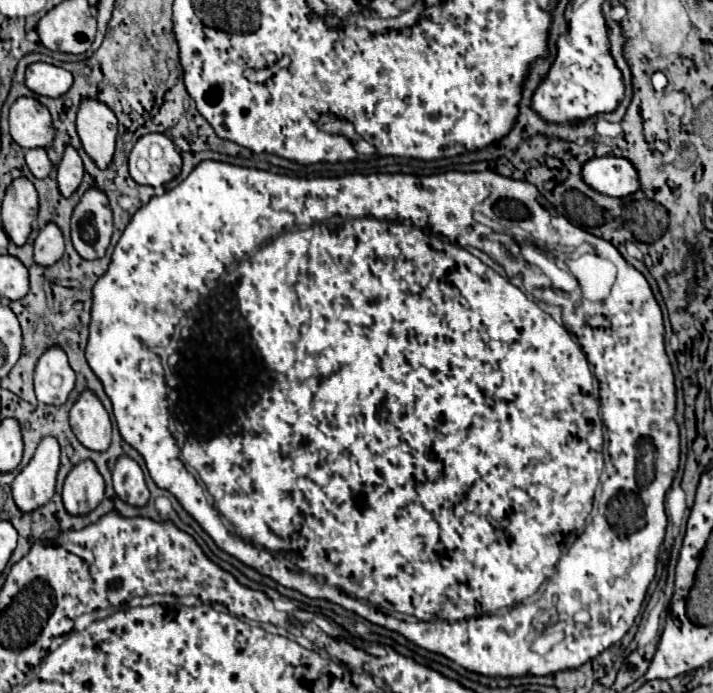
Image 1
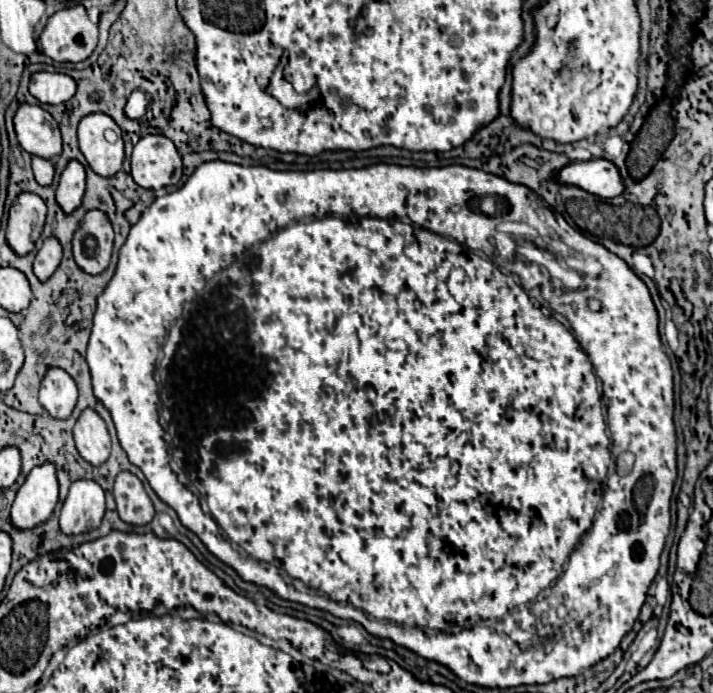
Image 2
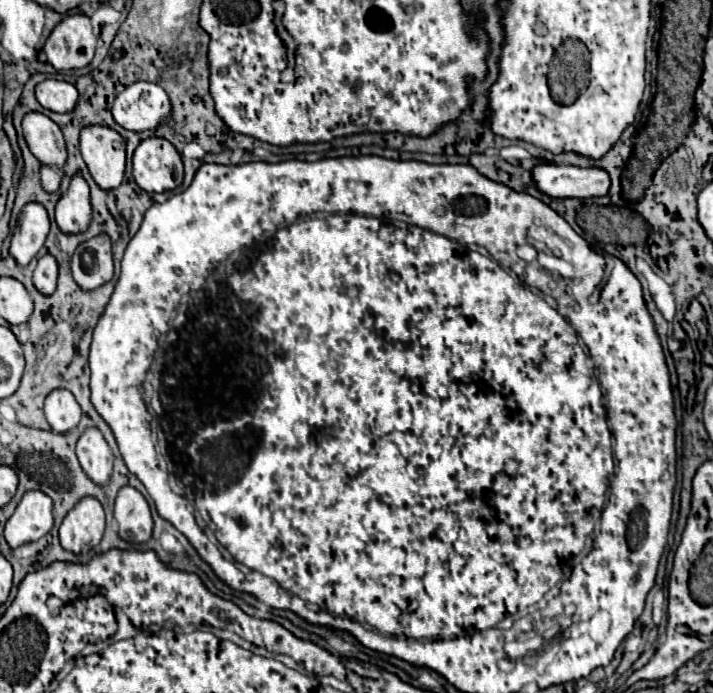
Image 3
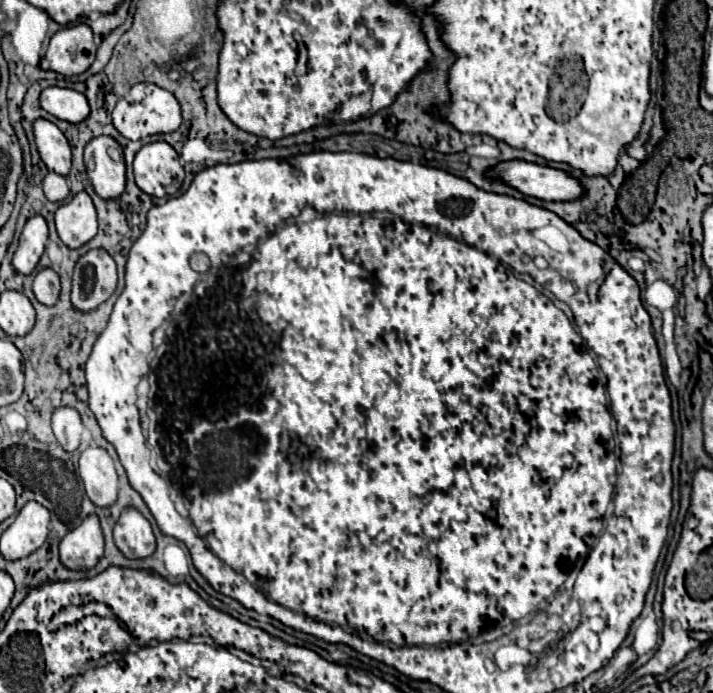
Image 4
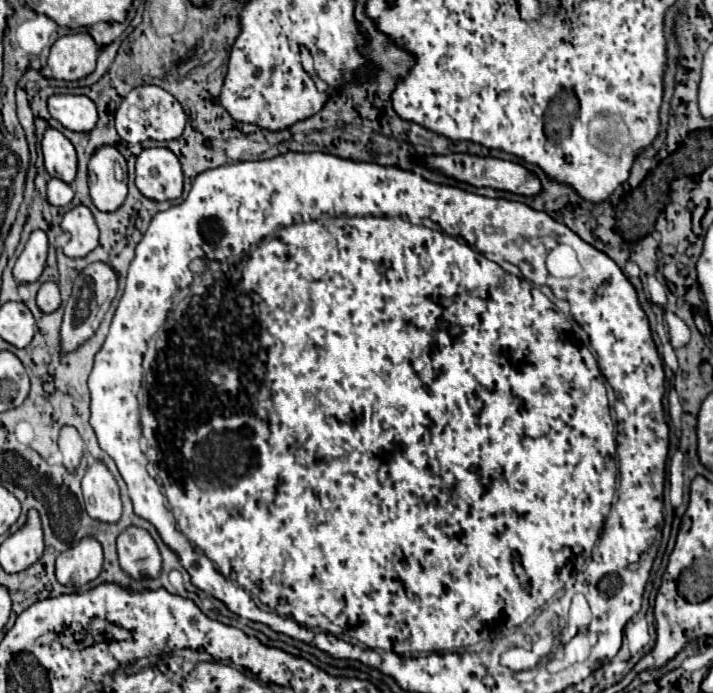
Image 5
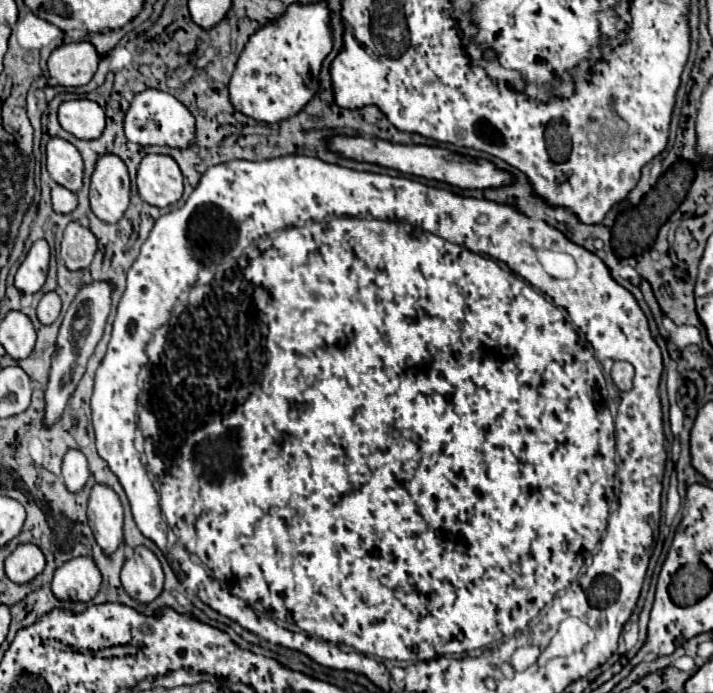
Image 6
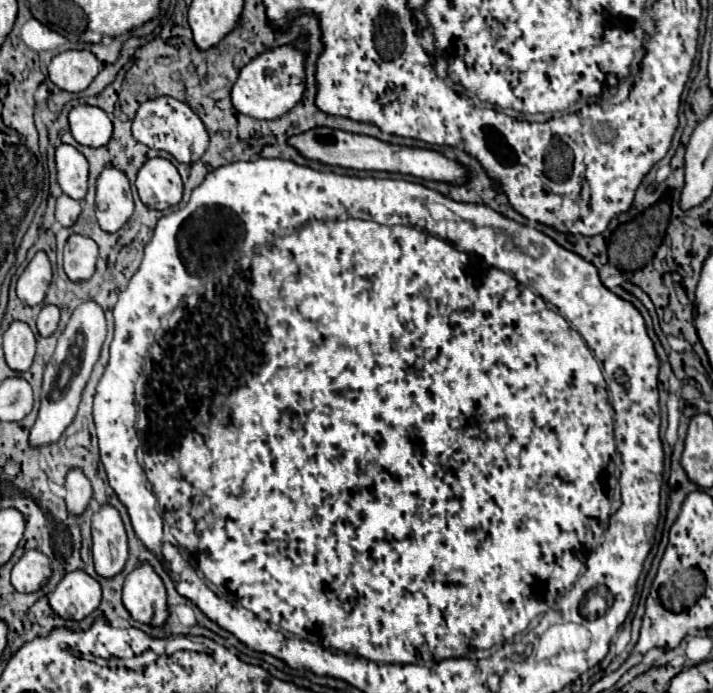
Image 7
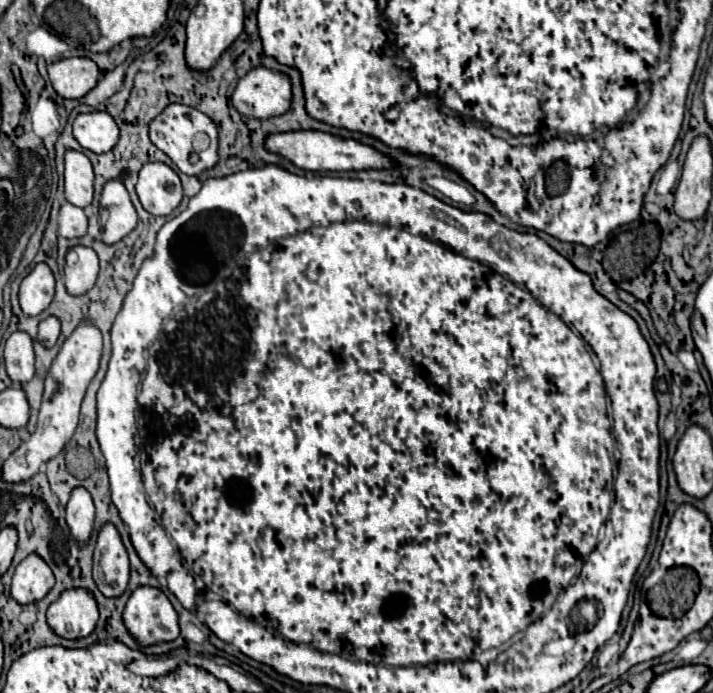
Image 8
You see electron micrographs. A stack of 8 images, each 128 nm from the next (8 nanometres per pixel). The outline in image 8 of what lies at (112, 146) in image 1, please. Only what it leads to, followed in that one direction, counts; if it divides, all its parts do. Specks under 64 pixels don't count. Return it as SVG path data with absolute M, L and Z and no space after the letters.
M110 180L102 190L100 200L100 226L102 242L116 244L136 228L138 216L130 196L120 180Z

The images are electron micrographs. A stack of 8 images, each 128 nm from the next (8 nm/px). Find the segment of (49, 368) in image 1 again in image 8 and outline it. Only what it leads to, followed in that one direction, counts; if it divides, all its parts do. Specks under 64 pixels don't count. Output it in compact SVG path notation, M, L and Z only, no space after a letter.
M76 488L66 504L66 524L78 544L88 544L94 526L94 504L86 488Z

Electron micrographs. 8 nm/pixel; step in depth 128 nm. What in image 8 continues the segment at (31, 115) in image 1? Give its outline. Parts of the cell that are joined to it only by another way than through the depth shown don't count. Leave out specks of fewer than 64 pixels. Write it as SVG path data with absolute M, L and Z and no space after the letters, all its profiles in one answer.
M76 150L66 152L66 172L64 172L66 200L78 208L86 208L94 198L94 170L90 160Z

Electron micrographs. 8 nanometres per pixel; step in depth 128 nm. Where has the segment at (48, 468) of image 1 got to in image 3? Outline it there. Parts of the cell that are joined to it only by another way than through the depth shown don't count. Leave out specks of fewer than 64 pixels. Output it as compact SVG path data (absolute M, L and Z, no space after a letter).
M26 492L6 522L4 538L10 548L18 548L40 540L52 530L52 500L44 492Z

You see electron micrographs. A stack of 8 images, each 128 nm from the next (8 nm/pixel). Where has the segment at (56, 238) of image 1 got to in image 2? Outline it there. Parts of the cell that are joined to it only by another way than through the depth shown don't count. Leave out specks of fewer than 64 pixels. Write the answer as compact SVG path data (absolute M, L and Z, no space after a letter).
M48 238L44 240L42 248L38 250L36 254L36 260L34 260L34 274L40 282L46 282L58 268L62 260L62 248L60 248L60 242L56 238Z

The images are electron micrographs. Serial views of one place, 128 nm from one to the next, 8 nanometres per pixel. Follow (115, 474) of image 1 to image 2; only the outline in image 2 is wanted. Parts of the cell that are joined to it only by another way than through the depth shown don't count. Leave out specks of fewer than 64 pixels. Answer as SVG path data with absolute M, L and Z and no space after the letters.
M120 472L114 482L116 510L122 522L132 526L146 526L154 518L154 506L142 486L142 482L130 474Z

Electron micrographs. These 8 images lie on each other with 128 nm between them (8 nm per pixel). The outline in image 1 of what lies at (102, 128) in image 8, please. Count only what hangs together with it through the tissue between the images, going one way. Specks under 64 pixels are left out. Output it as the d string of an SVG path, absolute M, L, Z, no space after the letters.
M36 62L30 64L26 70L26 86L38 96L60 98L72 88L72 84L74 84L72 74L52 64Z

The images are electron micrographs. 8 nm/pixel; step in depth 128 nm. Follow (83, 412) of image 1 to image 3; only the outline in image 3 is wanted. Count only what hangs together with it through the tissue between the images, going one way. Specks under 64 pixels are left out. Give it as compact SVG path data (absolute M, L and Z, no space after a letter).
M86 428L76 444L76 456L86 472L86 476L98 484L106 486L112 476L112 450L106 444L102 432L98 428Z

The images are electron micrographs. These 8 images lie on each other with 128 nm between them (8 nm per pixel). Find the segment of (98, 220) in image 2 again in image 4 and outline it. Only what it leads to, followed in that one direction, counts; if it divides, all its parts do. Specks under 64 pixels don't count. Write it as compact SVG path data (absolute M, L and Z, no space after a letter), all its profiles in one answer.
M92 250L80 256L72 276L72 306L88 314L106 302L116 290L116 264L108 252Z

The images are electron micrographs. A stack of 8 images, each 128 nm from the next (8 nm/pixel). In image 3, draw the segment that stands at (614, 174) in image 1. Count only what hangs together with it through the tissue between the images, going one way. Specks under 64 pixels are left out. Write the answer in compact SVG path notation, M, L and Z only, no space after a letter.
M536 164L532 180L550 198L594 198L606 196L610 188L610 178L600 168Z

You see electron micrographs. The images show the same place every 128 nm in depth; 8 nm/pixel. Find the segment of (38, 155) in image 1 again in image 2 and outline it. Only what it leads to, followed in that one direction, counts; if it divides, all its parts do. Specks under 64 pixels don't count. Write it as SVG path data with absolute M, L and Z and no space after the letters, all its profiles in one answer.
M32 156L32 170L34 170L36 182L40 186L50 186L52 184L52 180L54 180L54 166L52 166L50 160Z

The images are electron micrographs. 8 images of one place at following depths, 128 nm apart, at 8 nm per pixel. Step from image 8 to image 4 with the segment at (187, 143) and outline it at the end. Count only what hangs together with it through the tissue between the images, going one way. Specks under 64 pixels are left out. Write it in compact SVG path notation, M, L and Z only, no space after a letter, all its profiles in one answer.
M134 84L130 92L118 100L114 112L112 112L114 128L128 140L140 140L152 134L172 134L182 124L182 112L180 104L168 90L156 86L156 84Z

